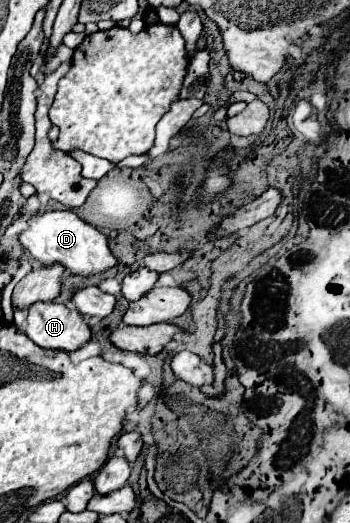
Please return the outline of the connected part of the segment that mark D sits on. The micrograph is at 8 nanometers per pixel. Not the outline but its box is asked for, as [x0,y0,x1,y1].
[19,210,117,276]

